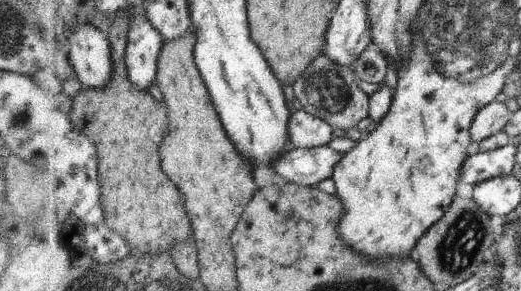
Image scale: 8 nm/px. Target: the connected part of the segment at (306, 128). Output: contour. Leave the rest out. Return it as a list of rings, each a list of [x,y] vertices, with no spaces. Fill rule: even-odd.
[[[303,109],[296,110],[289,122],[289,136],[294,148],[318,148],[329,145],[333,139],[333,129],[325,120],[308,114]]]

